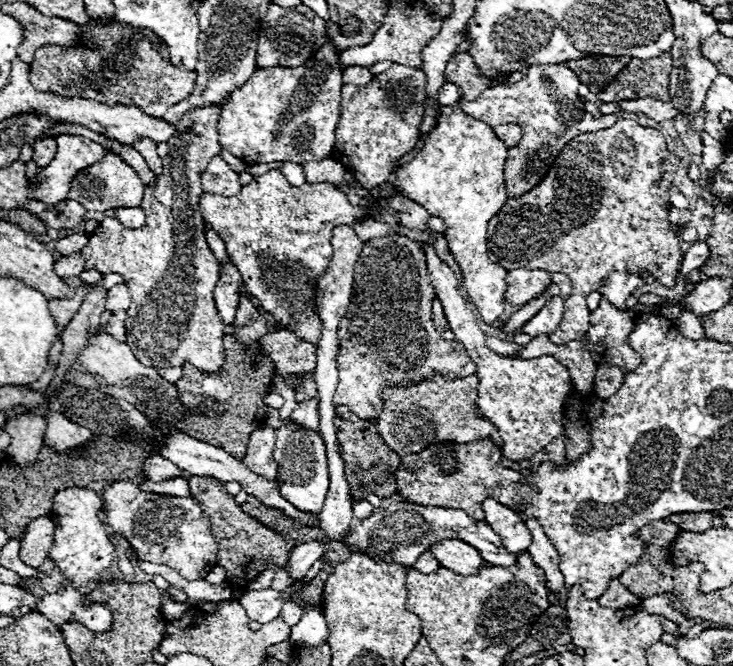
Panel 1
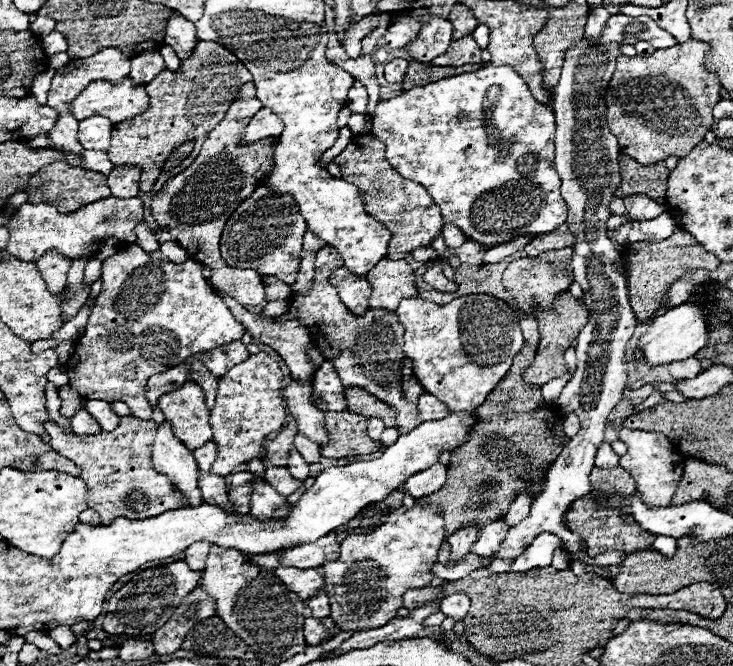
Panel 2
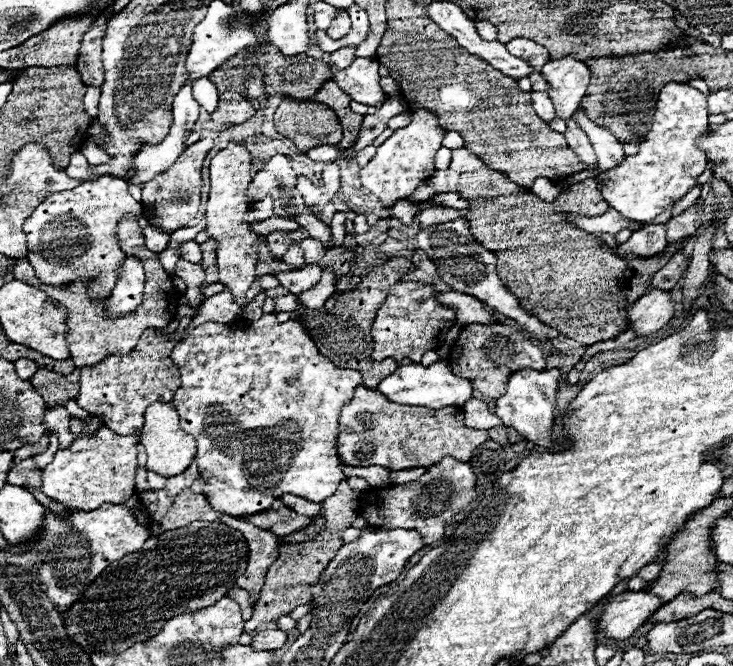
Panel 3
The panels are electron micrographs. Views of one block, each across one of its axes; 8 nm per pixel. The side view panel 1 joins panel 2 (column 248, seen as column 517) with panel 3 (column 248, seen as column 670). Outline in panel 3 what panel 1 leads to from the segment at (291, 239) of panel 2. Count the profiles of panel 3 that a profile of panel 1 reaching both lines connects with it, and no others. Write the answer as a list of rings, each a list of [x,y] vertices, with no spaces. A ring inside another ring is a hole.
[[[232,142],[210,160],[210,198],[206,212],[208,218],[206,232],[210,234],[210,238],[218,240],[216,266],[220,274],[220,284],[232,288],[236,303],[242,308],[248,304],[246,290],[254,280],[254,266],[258,258],[258,234],[252,232],[248,224],[242,220],[242,214],[250,206],[248,202],[244,202],[248,184],[250,184],[250,154],[244,146]]]

